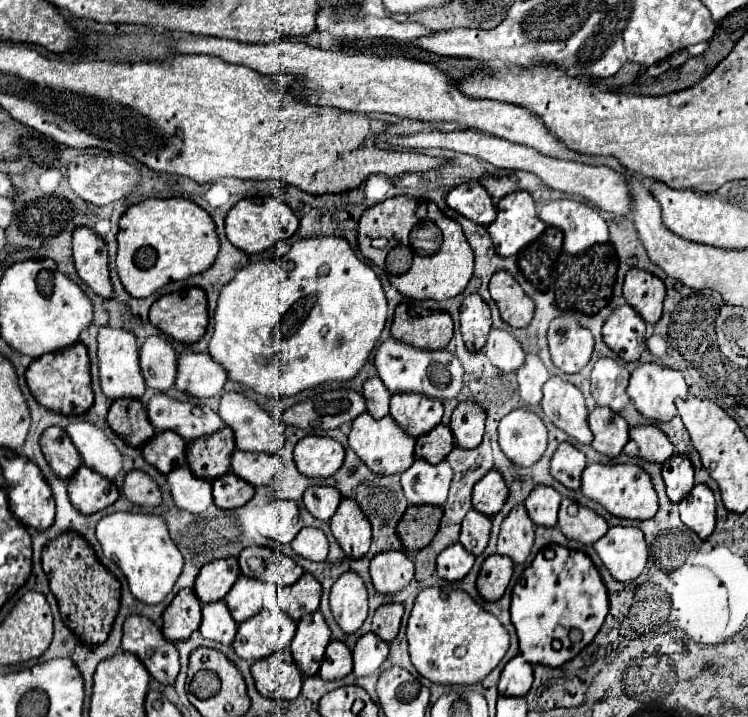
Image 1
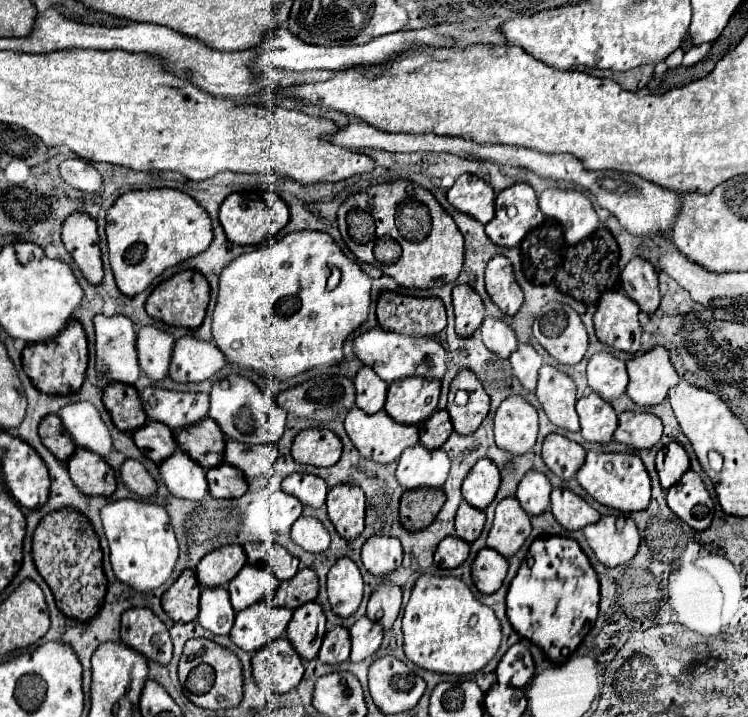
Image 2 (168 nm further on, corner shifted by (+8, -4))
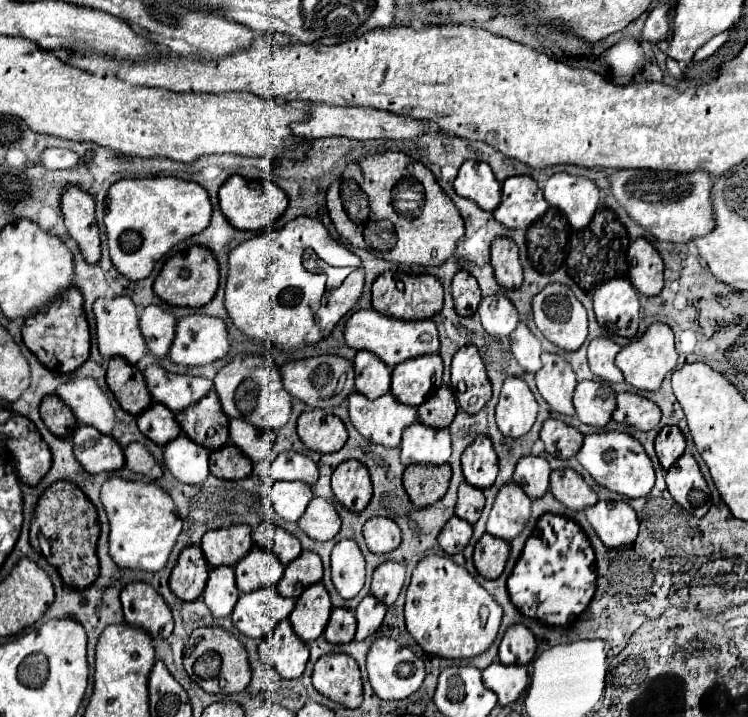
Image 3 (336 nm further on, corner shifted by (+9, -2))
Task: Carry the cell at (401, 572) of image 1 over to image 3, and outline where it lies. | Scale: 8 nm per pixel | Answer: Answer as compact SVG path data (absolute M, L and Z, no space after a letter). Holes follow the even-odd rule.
M370 518L364 524L364 540L372 554L388 554L400 546L400 528L390 518Z

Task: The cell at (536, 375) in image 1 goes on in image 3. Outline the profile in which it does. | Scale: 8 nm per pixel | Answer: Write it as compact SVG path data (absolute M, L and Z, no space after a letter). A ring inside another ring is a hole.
M518 324L518 328L510 334L510 342L512 342L512 354L518 360L518 364L530 372L536 374L542 366L540 362L540 340L528 330L526 324Z

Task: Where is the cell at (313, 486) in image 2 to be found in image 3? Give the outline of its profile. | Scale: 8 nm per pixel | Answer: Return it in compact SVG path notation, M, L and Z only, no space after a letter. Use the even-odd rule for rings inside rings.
M284 452L272 462L272 480L296 480L314 486L318 482L318 466L304 454Z

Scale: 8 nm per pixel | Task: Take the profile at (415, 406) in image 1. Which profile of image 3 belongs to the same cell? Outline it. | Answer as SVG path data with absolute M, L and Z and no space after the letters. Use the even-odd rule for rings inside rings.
M428 354L402 362L392 370L392 396L408 406L422 406L442 380L442 358L438 354Z

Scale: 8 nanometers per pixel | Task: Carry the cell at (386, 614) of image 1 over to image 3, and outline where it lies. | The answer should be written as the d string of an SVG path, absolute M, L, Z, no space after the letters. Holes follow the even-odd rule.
M398 562L380 564L372 576L372 590L374 598L380 598L386 606L392 606L402 590L404 584L404 566Z

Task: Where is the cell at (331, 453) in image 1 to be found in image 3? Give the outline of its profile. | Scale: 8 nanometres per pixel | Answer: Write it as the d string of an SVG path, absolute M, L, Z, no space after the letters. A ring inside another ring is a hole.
M310 410L298 418L298 436L302 444L318 454L334 454L346 444L346 428L326 410Z

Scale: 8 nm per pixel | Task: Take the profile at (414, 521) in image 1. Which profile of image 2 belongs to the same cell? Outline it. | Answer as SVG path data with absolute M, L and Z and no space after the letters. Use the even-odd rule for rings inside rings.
M417 488L401 496L401 522L411 530L429 526L445 504L443 488Z

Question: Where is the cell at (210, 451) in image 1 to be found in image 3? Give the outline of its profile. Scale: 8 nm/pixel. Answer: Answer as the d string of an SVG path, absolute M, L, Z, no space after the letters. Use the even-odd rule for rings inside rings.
M216 392L208 394L194 406L188 406L186 410L178 412L176 422L180 424L182 432L188 438L192 438L196 444L208 450L218 450L228 444L228 418L220 408L220 400ZM210 428L214 430L212 438L206 436Z

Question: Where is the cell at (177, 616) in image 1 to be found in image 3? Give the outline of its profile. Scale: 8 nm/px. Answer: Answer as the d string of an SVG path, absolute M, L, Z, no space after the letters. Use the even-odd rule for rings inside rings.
M186 548L170 576L170 590L184 602L194 602L202 596L208 580L208 562L200 548Z

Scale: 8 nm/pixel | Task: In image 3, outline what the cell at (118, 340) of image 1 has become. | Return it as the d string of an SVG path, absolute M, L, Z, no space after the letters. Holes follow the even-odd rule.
M118 296L118 298L100 298L94 302L94 316L96 316L96 328L98 328L98 348L104 358L114 358L120 356L124 358L130 366L138 364L138 360L146 352L144 338L138 328L138 312L134 302L128 296Z

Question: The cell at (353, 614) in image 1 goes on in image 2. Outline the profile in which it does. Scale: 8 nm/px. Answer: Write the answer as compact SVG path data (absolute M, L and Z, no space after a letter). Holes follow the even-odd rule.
M339 558L327 576L327 594L337 616L351 616L363 598L363 576L351 558Z

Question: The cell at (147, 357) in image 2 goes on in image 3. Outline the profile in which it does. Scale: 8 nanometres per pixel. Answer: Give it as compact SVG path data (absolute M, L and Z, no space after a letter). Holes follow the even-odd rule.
M146 306L140 318L140 330L146 340L148 352L156 358L164 358L172 346L176 318L160 306Z

